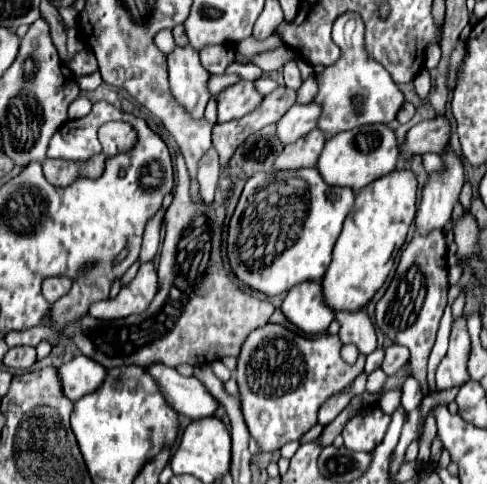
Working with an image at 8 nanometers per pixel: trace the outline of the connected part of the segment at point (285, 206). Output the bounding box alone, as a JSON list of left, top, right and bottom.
[228,168,356,296]

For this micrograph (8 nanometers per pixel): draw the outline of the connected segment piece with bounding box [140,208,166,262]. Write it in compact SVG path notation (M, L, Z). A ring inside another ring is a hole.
M160 208L146 224L144 228L144 240L142 240L142 250L140 250L140 262L148 262L156 256L158 244L160 244L160 226L164 222L166 210Z

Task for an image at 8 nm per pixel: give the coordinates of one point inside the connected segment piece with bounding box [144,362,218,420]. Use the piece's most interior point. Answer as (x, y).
(187, 394)

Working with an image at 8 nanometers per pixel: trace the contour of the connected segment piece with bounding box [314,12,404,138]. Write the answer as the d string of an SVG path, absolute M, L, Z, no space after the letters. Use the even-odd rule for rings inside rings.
M356 12L340 14L333 24L332 39L341 49L341 56L336 64L332 64L324 72L316 74L318 94L314 96L314 102L322 108L316 128L324 130L324 134L328 134L328 138L332 138L332 134L340 134L344 130L352 130L362 124L376 124L376 122L390 124L396 118L396 114L404 102L404 94L398 90L398 86L394 84L390 74L384 70L384 66L380 66L376 60L372 60L366 54L364 22L360 18L360 14ZM346 20L354 20L354 24L356 24L356 28L354 28L356 44L352 44L352 41L348 44L344 42L343 29Z

